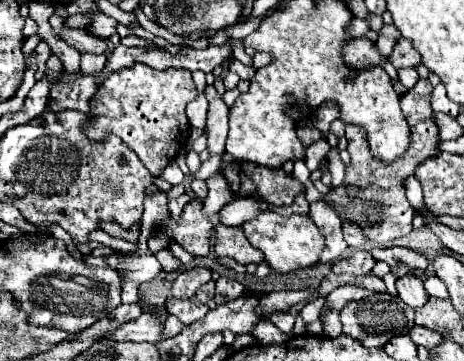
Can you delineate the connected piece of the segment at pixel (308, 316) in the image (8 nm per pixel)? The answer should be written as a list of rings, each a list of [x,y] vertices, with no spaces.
[[[320,296],[318,300],[314,300],[312,304],[306,304],[306,306],[300,310],[300,316],[302,316],[304,324],[310,324],[310,322],[314,322],[314,320],[318,318],[320,308],[324,306],[324,302],[326,302],[326,298],[324,298],[324,296]]]

